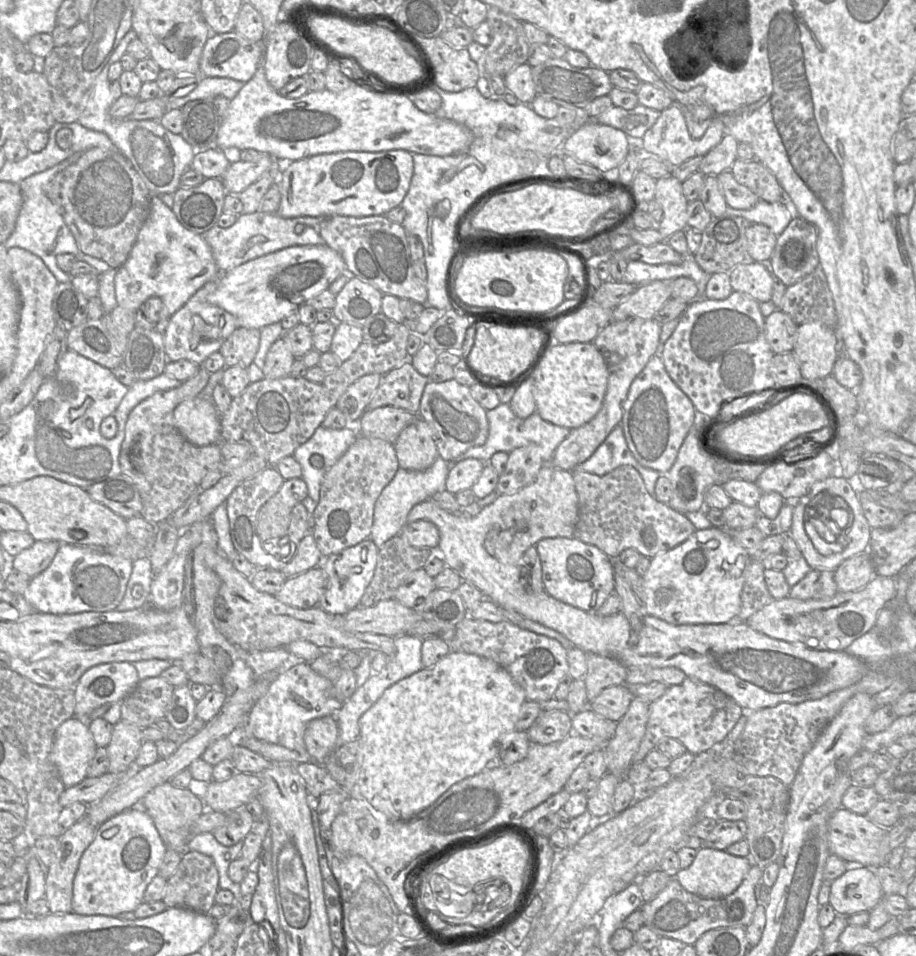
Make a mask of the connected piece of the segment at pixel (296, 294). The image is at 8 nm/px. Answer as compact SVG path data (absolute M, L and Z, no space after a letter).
M325 243L292 246L245 262L226 273L220 273L218 287L214 293L208 296L207 300L210 304L232 314L240 327L262 329L270 324L282 321L292 313L298 313L303 305L328 289L344 273L347 273L347 271L343 258Z

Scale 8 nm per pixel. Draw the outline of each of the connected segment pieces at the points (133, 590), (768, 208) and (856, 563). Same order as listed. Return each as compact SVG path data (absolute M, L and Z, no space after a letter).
M148 556L134 560L125 595L116 610L128 611L146 606L149 601L153 576L151 560Z
M759 200L750 209L735 209L727 206L726 214L741 216L751 223L764 224L776 235L779 236L790 221L792 213L782 201L766 202Z
M866 551L840 563L834 570L834 581L838 592L851 592L863 588L874 575L874 568Z

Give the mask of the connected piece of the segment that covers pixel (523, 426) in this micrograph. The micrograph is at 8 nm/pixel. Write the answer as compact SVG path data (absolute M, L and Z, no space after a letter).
M501 403L498 407L487 411L487 419L489 433L486 442L481 446L468 449L457 460L476 458L487 463L496 452L510 453L522 446L536 445L539 447L545 465L545 463L551 463L556 448L570 433L570 429L545 421L537 412L521 419L513 413L509 403Z

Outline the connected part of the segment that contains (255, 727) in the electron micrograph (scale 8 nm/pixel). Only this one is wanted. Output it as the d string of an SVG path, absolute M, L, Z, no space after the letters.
M305 662L277 674L267 692L256 701L247 716L247 724L253 736L268 743L308 754L304 743L307 724L316 718L337 713L343 703L330 696L332 682L317 674Z

